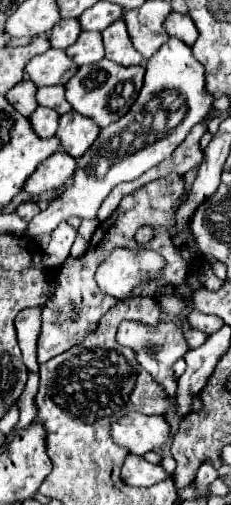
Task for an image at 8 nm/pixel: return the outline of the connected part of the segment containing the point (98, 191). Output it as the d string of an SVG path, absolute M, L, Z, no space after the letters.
M170 38L148 60L144 86L130 112L118 122L100 130L100 136L96 138L92 148L82 156L80 166L76 168L74 182L62 192L60 200L52 200L46 210L42 210L28 222L28 236L36 238L40 234L50 234L62 220L70 216L94 220L102 200L116 184L136 180L148 168L168 158L170 152L174 152L174 148L186 138L190 128L202 122L210 114L210 110L212 100L204 94L202 64L192 56L190 46L186 46L178 38Z

